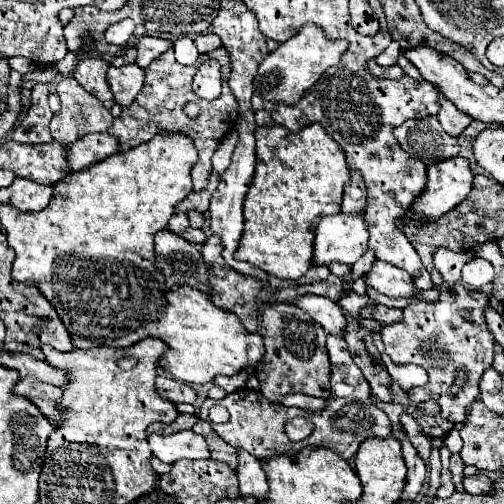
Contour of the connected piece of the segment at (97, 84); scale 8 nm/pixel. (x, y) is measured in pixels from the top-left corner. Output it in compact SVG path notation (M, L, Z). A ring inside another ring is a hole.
M84 58L76 64L76 70L74 70L74 78L76 82L88 90L90 94L94 94L98 100L106 102L106 100L112 100L112 94L110 94L110 88L106 86L106 70L108 70L108 62L102 60L102 58Z

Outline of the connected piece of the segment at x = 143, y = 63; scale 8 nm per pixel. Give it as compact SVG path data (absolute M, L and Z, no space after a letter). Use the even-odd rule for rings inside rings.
M144 36L138 40L136 44L136 50L138 50L138 56L136 56L136 64L140 68L146 68L154 58L158 58L158 54L162 54L166 48L170 48L172 42L170 40L162 40L162 38L152 38L152 36Z

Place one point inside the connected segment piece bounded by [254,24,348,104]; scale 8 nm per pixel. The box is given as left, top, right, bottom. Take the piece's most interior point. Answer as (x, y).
(284, 75)

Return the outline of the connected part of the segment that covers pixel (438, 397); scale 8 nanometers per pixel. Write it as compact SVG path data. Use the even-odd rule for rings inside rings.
M452 284L440 290L436 302L410 304L404 308L404 318L400 322L382 326L382 340L386 352L396 366L418 364L428 372L428 384L422 388L412 388L408 392L410 408L406 408L406 412L416 418L426 438L438 438L438 436L444 438L456 424L464 422L466 410L478 398L478 382L484 370L492 366L492 358L494 358L494 338L484 322L486 306L488 306L486 294L474 290L466 292L462 284ZM464 314L470 316L464 318ZM460 366L466 368L468 380L464 382L460 392L452 398L450 386L456 382L454 378ZM428 398L434 398L442 406L442 412L438 416L426 416L418 408L414 408L418 402L424 402Z

